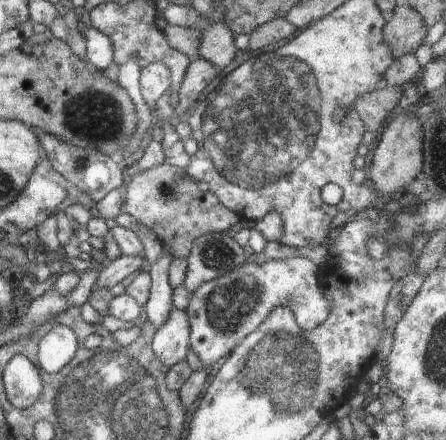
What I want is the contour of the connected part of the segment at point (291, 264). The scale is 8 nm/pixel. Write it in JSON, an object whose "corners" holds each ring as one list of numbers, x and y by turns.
{"corners":[[291,255,290,258,272,259,262,264,245,261,240,268,204,282,198,290,189,294,188,306,184,308,190,322,189,346,192,352,198,355,207,369,214,370,248,334,252,334,268,318,276,306,286,306,292,310,302,330,316,328,326,320,330,312,329,302,322,291,320,273,320,266,310,259]]}

